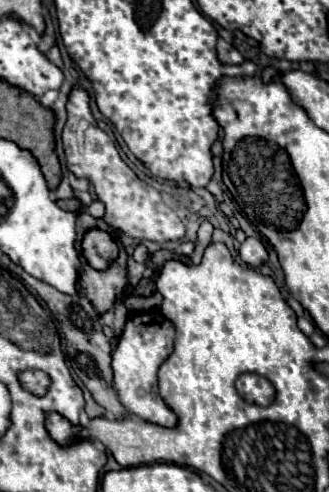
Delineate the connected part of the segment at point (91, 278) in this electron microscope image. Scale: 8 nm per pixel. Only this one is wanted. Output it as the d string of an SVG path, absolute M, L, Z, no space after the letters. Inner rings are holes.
M117 261L105 271L83 265L79 285L85 289L85 297L93 303L93 307L99 313L105 313L127 287L127 271Z

